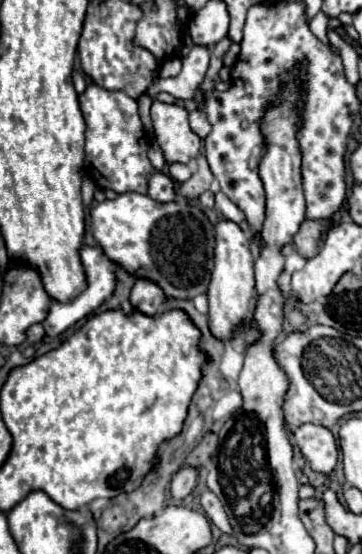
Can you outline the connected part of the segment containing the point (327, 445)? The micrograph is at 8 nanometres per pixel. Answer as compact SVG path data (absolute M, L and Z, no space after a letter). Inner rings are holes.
M302 425L294 431L294 441L300 447L304 459L316 473L328 475L338 461L338 445L330 429L320 425Z

